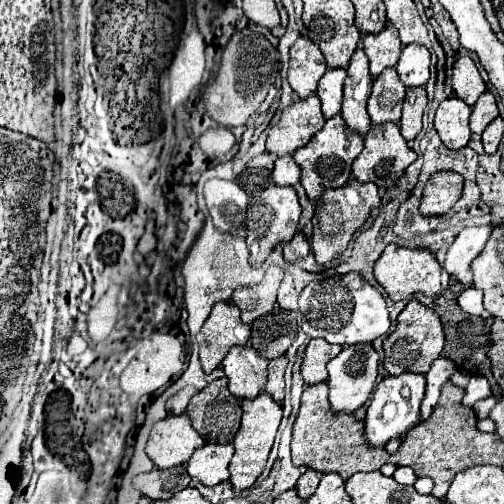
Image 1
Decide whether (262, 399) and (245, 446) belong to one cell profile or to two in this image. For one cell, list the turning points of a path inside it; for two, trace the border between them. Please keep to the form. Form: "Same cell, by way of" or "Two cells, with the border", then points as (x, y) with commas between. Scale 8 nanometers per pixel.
Same cell, by way of (253, 423)

